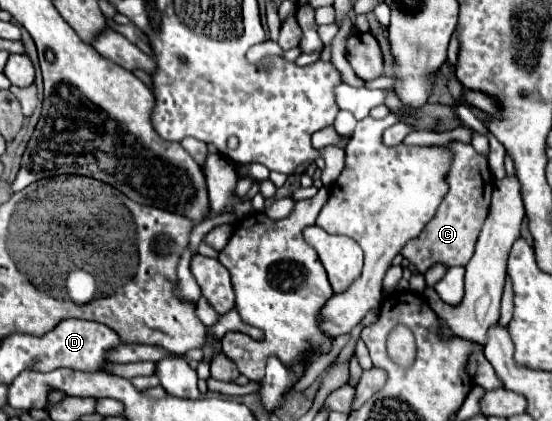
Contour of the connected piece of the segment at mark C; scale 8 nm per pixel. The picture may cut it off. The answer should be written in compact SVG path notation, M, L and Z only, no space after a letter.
M461 141L447 143L455 151L455 159L447 177L449 193L445 195L443 203L439 205L435 217L425 225L419 237L411 239L403 247L403 257L407 257L419 273L425 273L433 263L445 263L447 267L469 263L469 259L475 253L475 243L479 237L479 231L487 219L489 203L491 203L491 191L493 191L493 175L487 167L487 159L481 157L471 145Z

